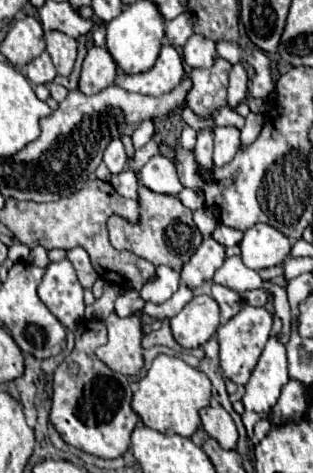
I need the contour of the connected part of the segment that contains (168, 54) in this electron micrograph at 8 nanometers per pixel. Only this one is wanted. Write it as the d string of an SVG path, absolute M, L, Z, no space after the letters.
M164 45L152 69L138 73L138 75L122 75L120 87L124 87L130 93L158 97L158 95L172 91L182 81L184 75L186 71L184 71L182 57L172 45Z

